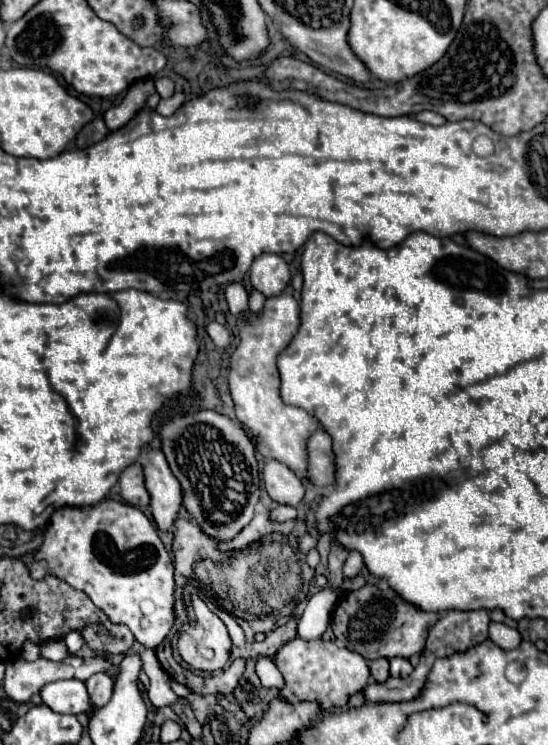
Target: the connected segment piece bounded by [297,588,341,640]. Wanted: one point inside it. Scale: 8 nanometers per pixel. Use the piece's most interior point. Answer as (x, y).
(315, 619)

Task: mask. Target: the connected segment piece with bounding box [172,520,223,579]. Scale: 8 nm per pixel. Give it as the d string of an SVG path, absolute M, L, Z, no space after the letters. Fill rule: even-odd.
M175 520L175 538L173 538L172 551L175 572L181 572L181 575L186 579L194 578L193 565L197 560L211 558L211 556L223 556L217 550L217 542L211 540L209 536L205 536L205 532L191 520Z

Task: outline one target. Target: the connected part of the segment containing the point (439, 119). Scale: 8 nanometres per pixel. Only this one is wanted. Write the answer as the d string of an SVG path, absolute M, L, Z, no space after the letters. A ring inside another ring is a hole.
M419 112L415 118L417 118L419 122L433 124L433 126L441 126L441 124L445 124L445 122L447 122L447 120L445 120L441 114L437 114L437 112Z

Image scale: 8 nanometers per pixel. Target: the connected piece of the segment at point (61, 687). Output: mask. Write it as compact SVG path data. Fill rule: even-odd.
M55 680L39 690L43 704L59 714L87 714L91 710L89 694L79 680Z

